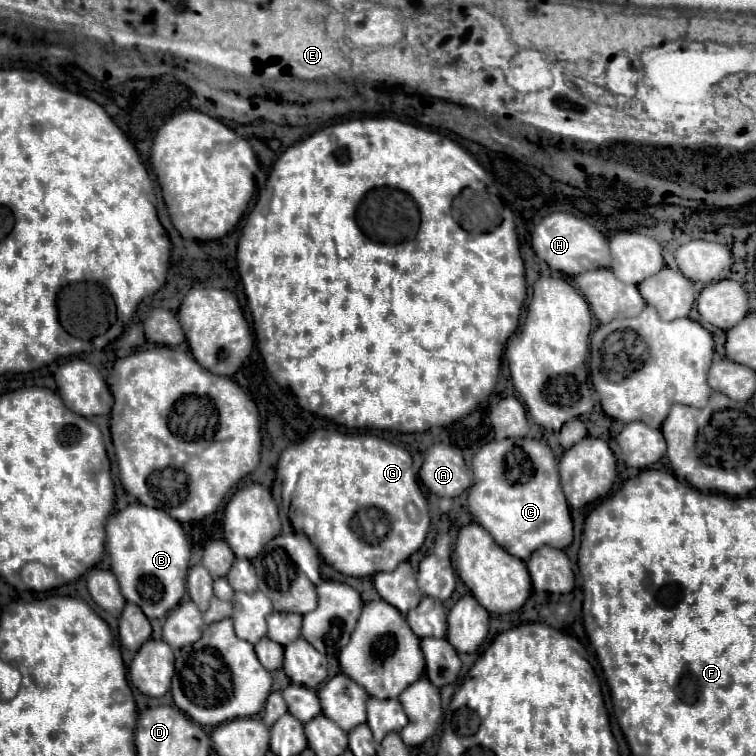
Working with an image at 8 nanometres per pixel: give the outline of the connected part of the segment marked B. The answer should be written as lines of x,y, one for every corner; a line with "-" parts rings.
141,503
127,505
107,519
105,547
111,559
111,571
127,603
139,605
149,619
161,619
179,605
185,595
191,545
177,519
157,507
143,507

